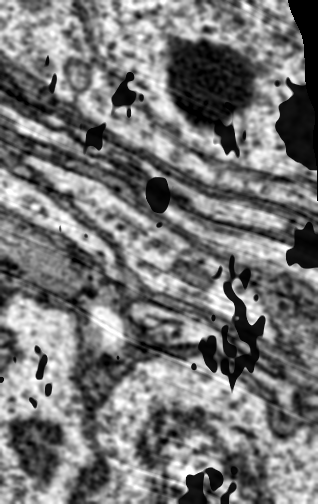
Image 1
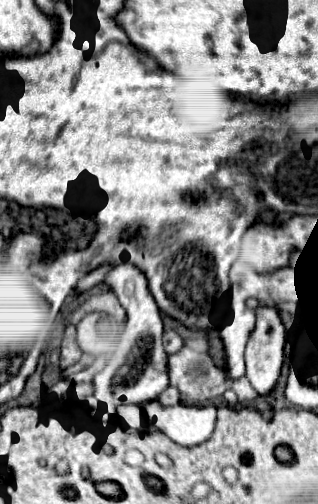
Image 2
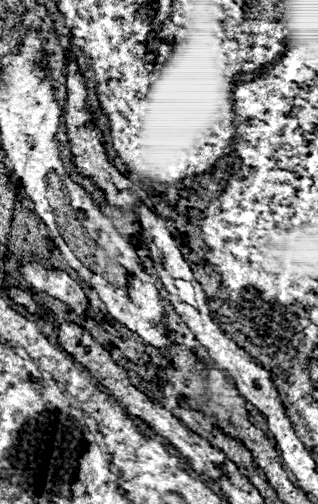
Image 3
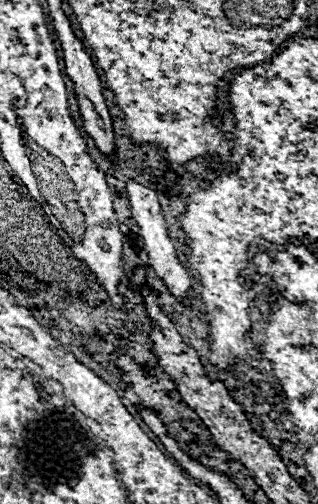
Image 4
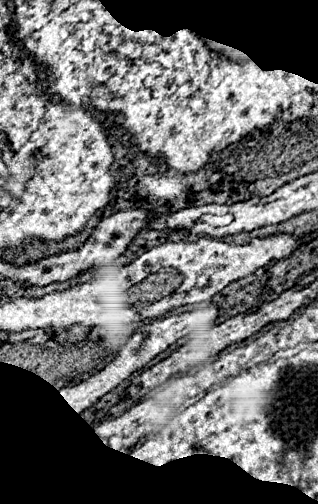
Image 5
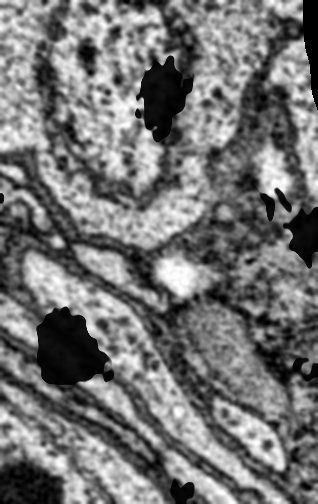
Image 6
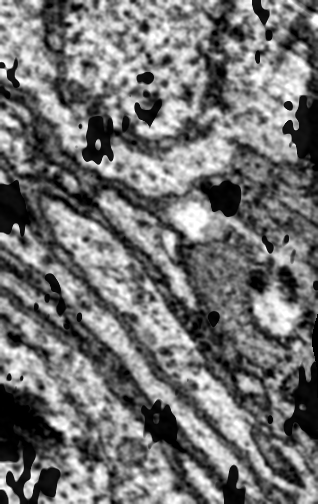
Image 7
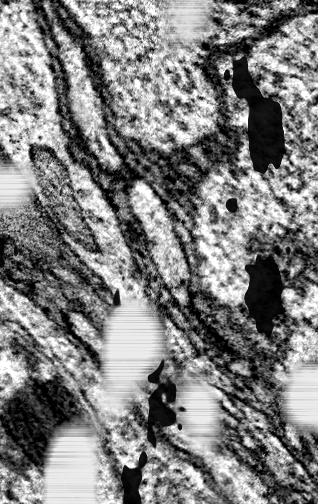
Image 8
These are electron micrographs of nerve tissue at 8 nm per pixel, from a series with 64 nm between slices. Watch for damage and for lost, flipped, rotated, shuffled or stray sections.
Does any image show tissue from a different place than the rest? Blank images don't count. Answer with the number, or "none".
2

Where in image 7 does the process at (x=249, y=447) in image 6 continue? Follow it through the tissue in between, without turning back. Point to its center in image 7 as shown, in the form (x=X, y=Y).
(x=249, y=385)

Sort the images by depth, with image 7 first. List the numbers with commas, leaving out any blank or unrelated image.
7, 6, 1, 5, 3, 8, 4

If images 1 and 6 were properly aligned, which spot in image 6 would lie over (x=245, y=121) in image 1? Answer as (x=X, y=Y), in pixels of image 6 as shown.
(x=2, y=456)

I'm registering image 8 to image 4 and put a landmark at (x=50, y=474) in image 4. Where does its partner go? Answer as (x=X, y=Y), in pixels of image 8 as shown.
(x=37, y=446)

